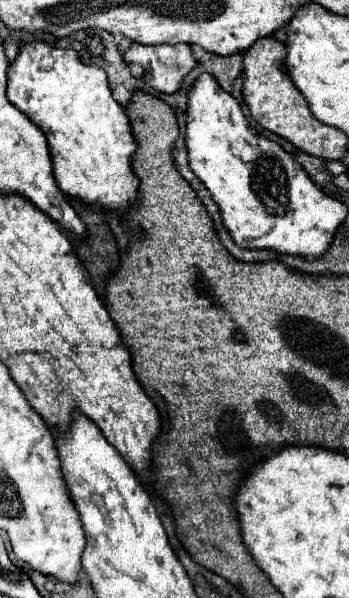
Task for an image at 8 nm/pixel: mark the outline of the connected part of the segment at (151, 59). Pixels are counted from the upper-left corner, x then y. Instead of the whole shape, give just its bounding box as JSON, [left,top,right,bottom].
[125,42,195,94]

